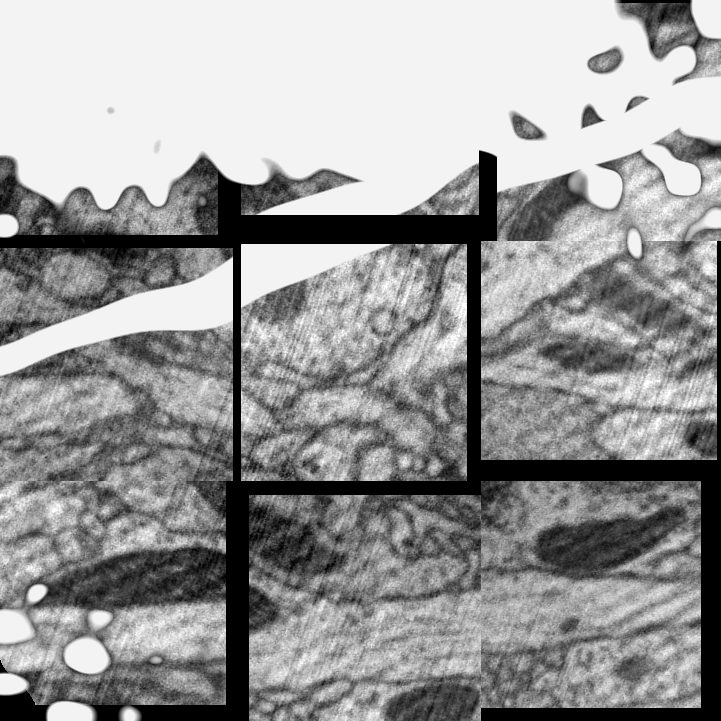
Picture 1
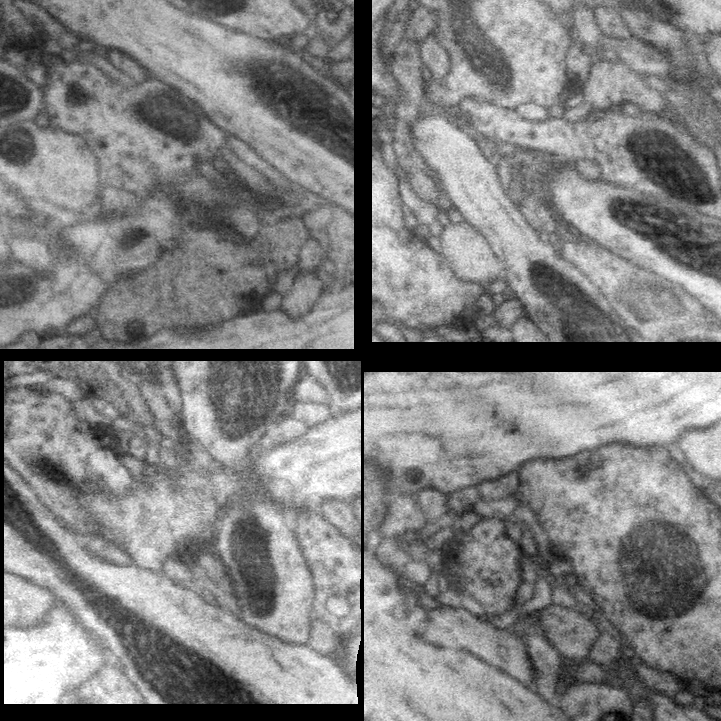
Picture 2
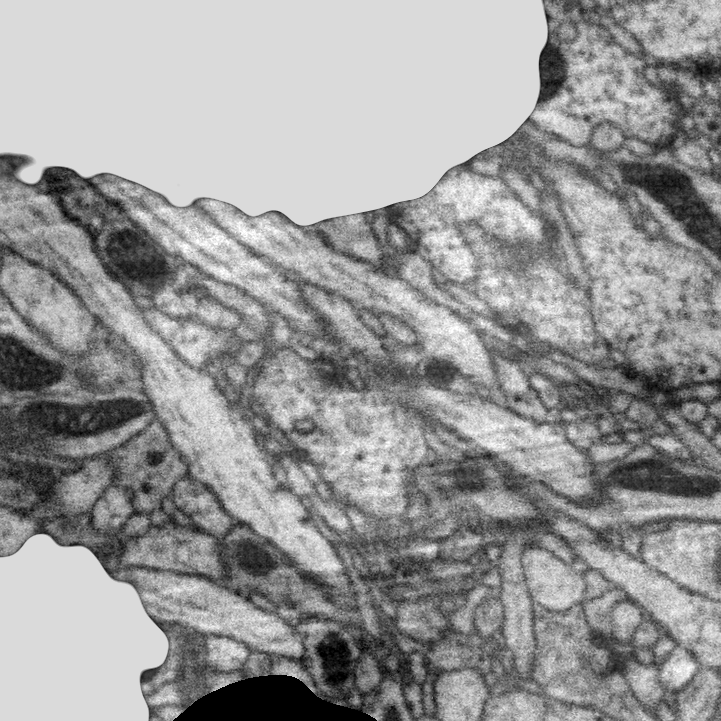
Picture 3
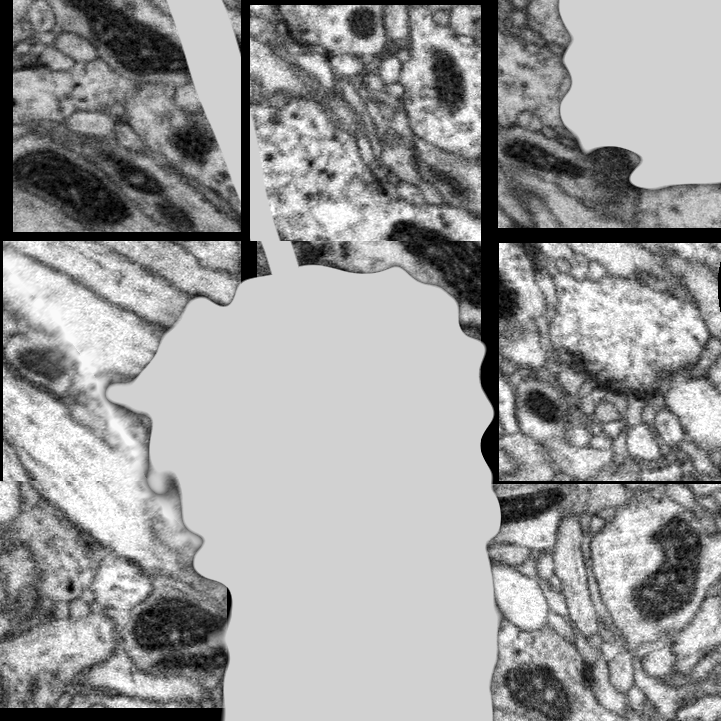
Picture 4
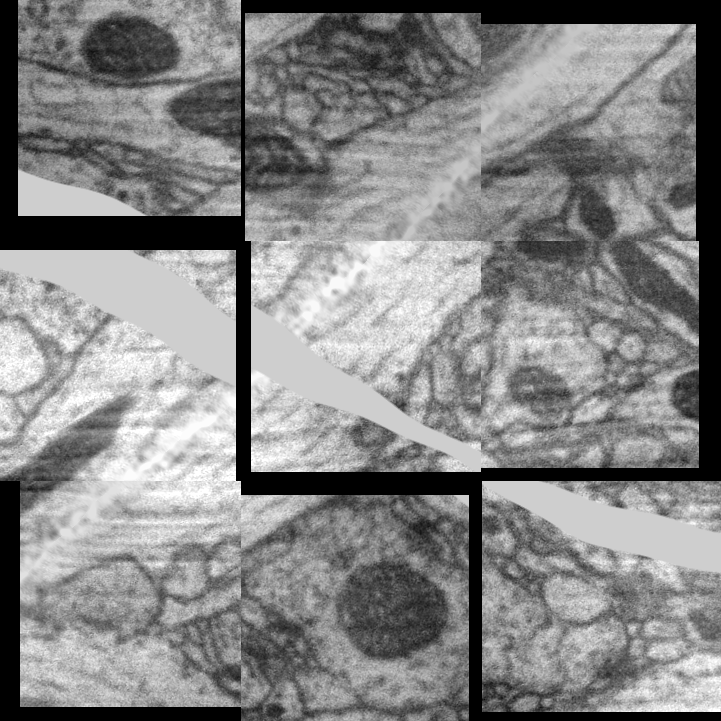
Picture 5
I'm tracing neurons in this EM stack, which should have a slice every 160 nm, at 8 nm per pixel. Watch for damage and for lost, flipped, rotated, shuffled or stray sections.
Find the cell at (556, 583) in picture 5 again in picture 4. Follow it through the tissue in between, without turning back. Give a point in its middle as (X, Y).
(518, 599)

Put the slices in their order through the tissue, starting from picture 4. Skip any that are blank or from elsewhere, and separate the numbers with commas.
4, 3, 1, 2, 5

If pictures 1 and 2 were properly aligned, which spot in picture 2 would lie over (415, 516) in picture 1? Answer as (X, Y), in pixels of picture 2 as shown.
(310, 288)

